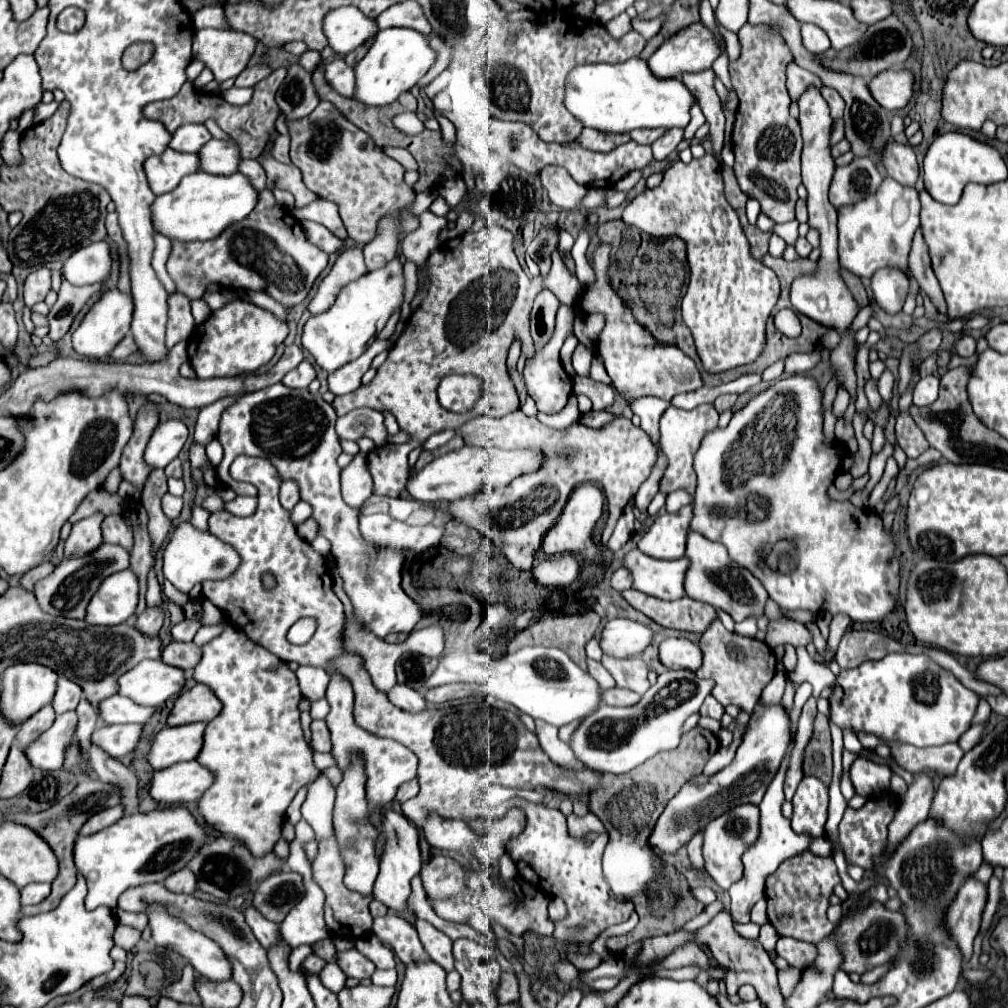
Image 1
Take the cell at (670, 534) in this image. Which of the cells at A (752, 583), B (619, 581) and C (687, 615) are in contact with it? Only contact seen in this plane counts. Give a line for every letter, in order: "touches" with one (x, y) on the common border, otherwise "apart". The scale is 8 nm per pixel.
A: touches (685, 542)
B: apart
C: apart

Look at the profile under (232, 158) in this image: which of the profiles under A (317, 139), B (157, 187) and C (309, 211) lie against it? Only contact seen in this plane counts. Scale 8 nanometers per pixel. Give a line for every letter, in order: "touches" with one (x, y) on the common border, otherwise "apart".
A: apart
B: touches (198, 161)
C: apart

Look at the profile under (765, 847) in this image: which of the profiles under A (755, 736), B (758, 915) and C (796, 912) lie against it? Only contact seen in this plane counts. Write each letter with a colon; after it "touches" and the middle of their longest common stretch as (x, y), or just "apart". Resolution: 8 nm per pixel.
A: touches (775, 772)
B: touches (753, 906)
C: touches (777, 868)

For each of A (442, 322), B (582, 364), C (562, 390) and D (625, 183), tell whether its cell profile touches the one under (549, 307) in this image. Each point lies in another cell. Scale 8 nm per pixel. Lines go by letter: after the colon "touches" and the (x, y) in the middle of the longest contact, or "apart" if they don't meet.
A: touches (528, 316)
B: apart
C: touches (553, 329)
D: apart

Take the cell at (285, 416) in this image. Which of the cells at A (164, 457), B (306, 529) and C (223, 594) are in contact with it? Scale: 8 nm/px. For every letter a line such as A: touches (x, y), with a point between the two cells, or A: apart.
A: apart
B: touches (315, 523)
C: touches (248, 481)

